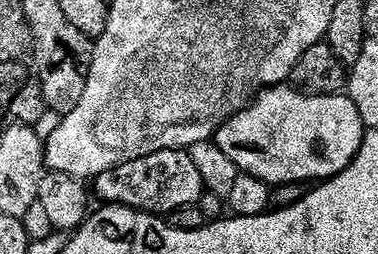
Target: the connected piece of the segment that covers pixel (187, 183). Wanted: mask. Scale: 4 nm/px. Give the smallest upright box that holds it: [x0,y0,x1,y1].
[92,149,204,215]

